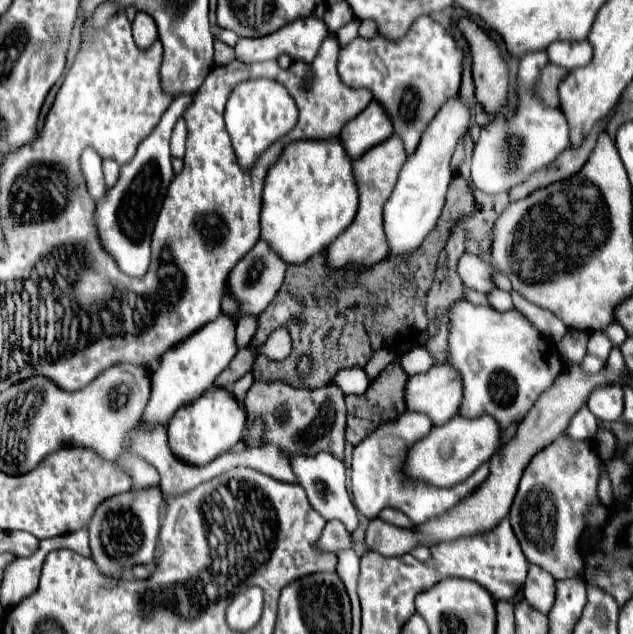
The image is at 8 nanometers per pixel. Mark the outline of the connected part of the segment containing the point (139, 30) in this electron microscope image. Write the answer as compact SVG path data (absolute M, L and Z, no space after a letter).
M138 11L136 13L136 19L132 21L132 33L134 33L134 41L136 41L136 45L140 49L148 49L158 39L156 23L144 11Z

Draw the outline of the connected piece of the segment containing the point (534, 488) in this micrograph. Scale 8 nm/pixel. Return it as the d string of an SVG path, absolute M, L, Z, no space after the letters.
M562 435L536 453L522 475L508 519L526 559L556 579L580 577L584 571L584 557L576 551L576 543L586 529L586 511L598 503L598 465L600 455L592 441L574 443Z

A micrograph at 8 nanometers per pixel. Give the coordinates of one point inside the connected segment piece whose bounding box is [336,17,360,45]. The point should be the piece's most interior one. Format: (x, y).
(348, 32)

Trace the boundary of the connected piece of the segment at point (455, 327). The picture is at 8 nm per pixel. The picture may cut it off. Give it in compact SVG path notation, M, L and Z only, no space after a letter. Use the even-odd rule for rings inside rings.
M460 301L450 307L450 363L462 373L464 379L464 401L460 415L462 417L480 417L490 415L494 417L502 429L510 427L514 421L522 421L524 415L532 409L538 397L554 383L558 373L562 371L562 361L556 353L556 347L546 339L522 313L518 311L494 311L490 307L480 307L470 301ZM546 357L554 357L554 367L548 365Z

